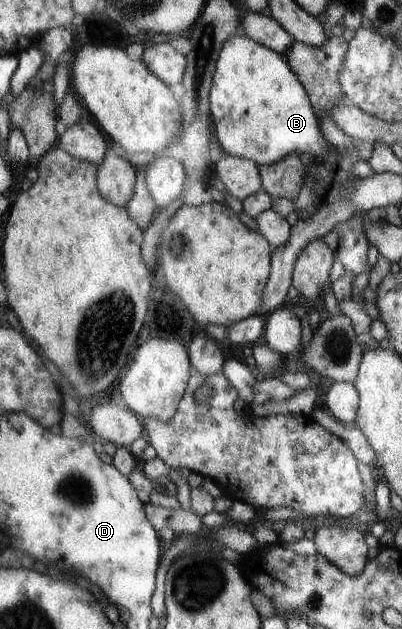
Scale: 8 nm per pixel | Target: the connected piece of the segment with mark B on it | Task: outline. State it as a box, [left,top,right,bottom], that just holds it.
[211,34,338,165]

